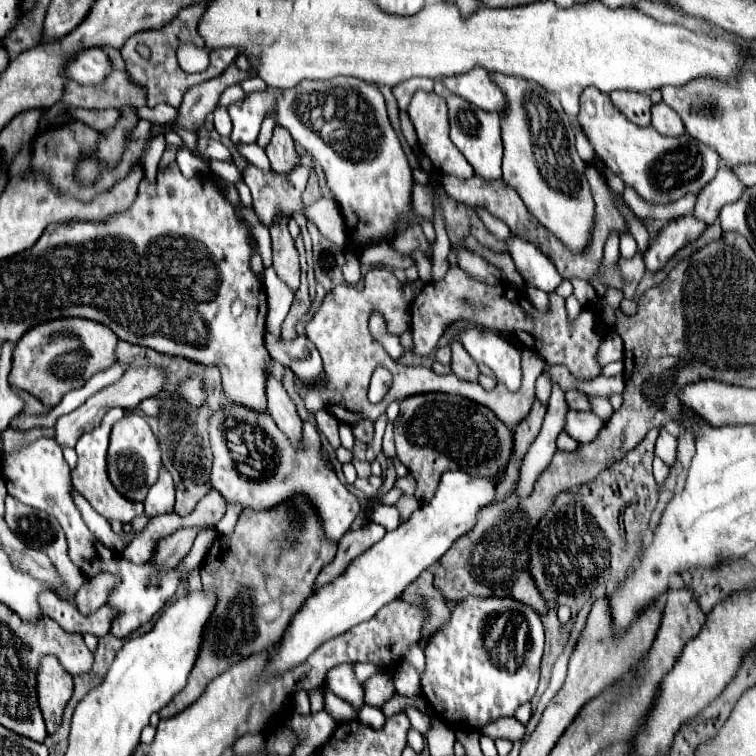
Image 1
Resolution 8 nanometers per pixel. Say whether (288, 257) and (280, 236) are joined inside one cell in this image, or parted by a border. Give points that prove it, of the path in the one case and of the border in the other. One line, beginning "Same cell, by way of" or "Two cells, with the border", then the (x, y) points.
Same cell, by way of (288, 247)

